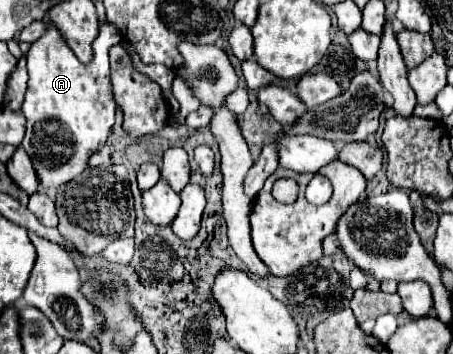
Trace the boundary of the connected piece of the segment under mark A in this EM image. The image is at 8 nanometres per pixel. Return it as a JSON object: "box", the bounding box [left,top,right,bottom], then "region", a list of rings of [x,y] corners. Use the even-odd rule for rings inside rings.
{"box":[21,18,123,188],"region":[[[45,18],[47,32],[27,52],[29,82],[23,102],[27,132],[21,142],[29,154],[43,188],[57,188],[79,176],[89,158],[107,142],[115,122],[115,100],[111,88],[109,48],[123,39],[110,22],[99,23],[99,36],[92,44],[91,64],[81,64],[55,24]]]}

